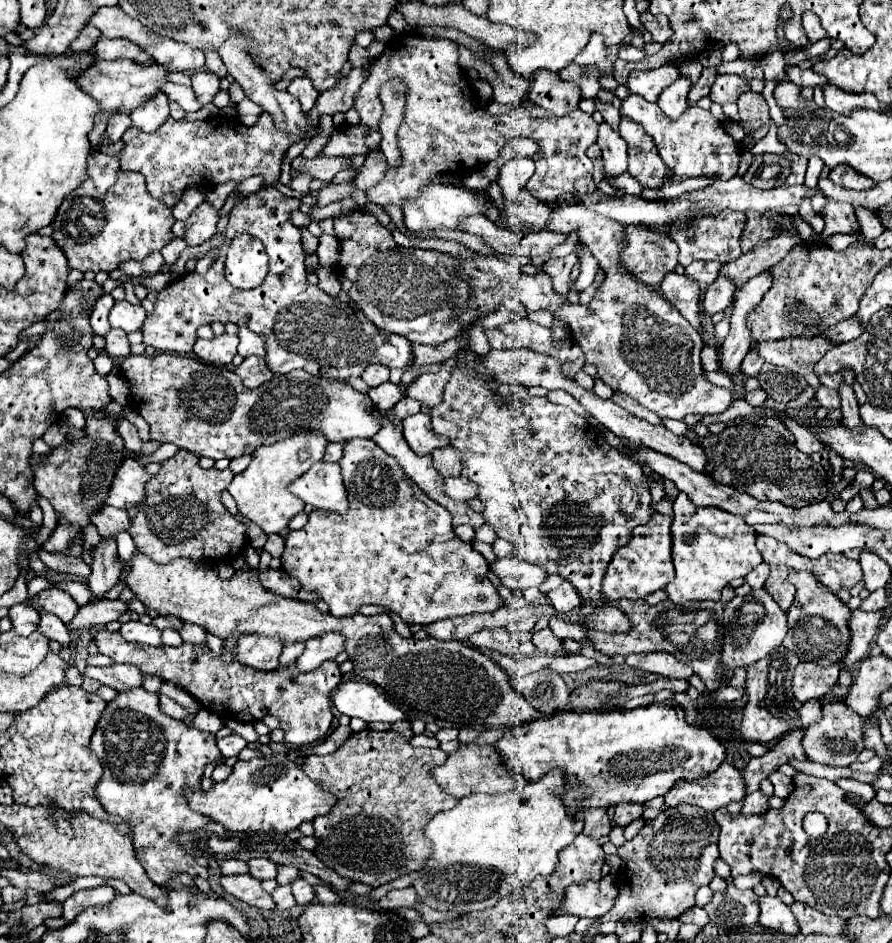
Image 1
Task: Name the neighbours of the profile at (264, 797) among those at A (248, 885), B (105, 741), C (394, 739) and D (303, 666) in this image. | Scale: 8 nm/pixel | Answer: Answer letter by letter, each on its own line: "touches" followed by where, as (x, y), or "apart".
A: apart
B: touches (191, 807)
C: touches (323, 788)
D: apart

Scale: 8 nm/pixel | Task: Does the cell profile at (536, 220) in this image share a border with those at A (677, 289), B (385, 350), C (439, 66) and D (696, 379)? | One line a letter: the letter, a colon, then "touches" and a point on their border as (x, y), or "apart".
A: apart
B: apart
C: touches (536, 198)
D: touches (549, 218)

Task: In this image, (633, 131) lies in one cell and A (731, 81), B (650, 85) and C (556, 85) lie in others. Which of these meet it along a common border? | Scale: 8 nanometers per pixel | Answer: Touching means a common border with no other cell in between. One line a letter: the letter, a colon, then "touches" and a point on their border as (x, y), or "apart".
A: apart
B: apart
C: apart

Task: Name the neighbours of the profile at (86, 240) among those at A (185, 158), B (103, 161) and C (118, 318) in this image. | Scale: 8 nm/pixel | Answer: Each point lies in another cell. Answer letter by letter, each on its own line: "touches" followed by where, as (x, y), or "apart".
A: touches (149, 191)
B: touches (107, 189)
C: apart

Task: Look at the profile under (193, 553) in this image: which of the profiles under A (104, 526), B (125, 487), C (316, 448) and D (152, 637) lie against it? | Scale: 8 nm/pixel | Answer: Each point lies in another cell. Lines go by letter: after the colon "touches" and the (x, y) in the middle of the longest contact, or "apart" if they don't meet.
A: touches (130, 520)
B: touches (144, 494)
C: touches (230, 482)
D: apart

